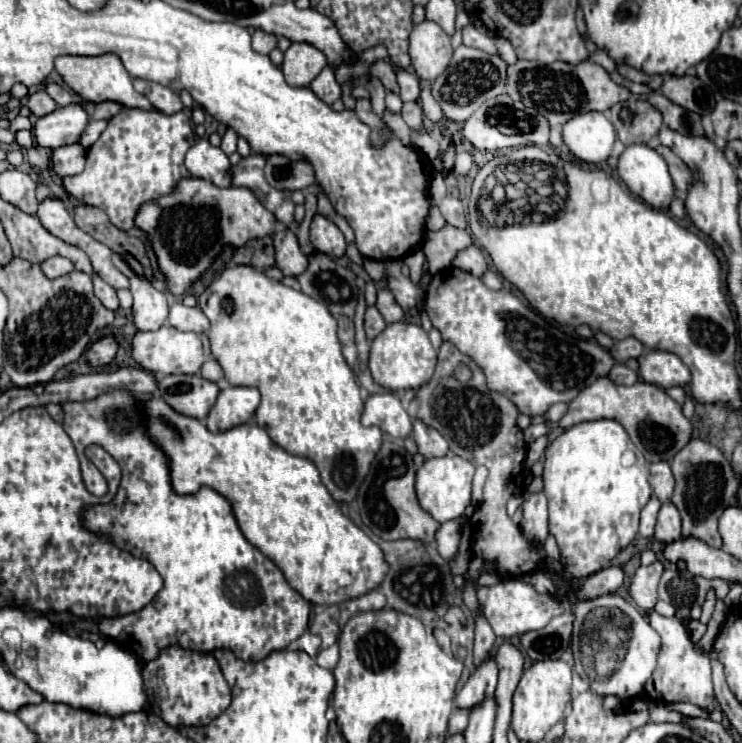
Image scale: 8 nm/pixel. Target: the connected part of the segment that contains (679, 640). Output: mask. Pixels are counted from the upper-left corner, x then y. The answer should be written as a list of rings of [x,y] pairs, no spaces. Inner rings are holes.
[[[650,612],[648,622],[662,638],[658,666],[652,674],[654,688],[650,688],[650,698],[660,702],[690,702],[706,710],[714,702],[710,658],[690,640],[686,626],[676,616],[666,618],[666,616],[660,616],[658,612]]]

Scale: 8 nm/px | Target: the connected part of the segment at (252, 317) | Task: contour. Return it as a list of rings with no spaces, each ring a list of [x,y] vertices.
[[[244,264],[226,268],[202,292],[198,304],[210,320],[210,348],[212,356],[224,370],[224,378],[232,386],[256,386],[262,394],[260,408],[256,410],[256,422],[280,448],[310,458],[318,466],[322,484],[334,500],[352,502],[362,478],[370,470],[374,454],[380,450],[382,430],[378,430],[378,426],[362,426],[360,422],[364,402],[360,398],[360,386],[342,356],[334,316],[314,298],[268,278],[262,270]]]

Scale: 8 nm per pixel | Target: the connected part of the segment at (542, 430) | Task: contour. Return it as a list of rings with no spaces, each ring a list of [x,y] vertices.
[[[545,423],[542,424],[532,424],[526,428],[524,433],[524,440],[526,443],[531,443],[537,438],[548,434],[548,428]]]

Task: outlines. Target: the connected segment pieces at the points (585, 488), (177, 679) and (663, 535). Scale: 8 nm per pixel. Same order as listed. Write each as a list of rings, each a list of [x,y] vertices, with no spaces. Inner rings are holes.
[[[616,420],[582,422],[564,430],[546,448],[544,462],[544,492],[548,496],[548,528],[560,548],[560,562],[568,576],[588,578],[606,568],[620,550],[624,550],[638,534],[640,510],[652,496],[648,482],[648,462],[632,444],[626,430]]]
[[[170,646],[142,668],[150,710],[170,726],[204,726],[230,706],[230,686],[210,654]]]
[[[672,502],[662,504],[660,514],[658,514],[658,522],[656,522],[654,538],[662,544],[670,544],[670,542],[682,538],[682,534],[680,534],[680,514],[678,514],[678,510]]]

